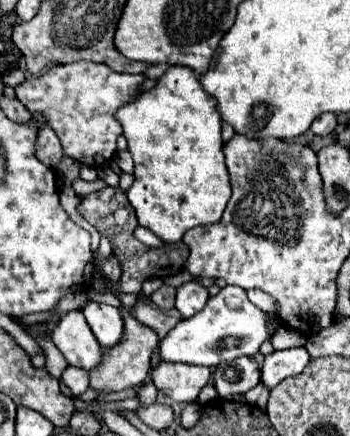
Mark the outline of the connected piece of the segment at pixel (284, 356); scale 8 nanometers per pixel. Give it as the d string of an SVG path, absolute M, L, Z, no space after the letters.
M291 347L283 351L273 351L265 355L263 367L261 367L261 383L273 389L279 385L283 379L299 375L307 363L309 363L309 353L305 347Z

